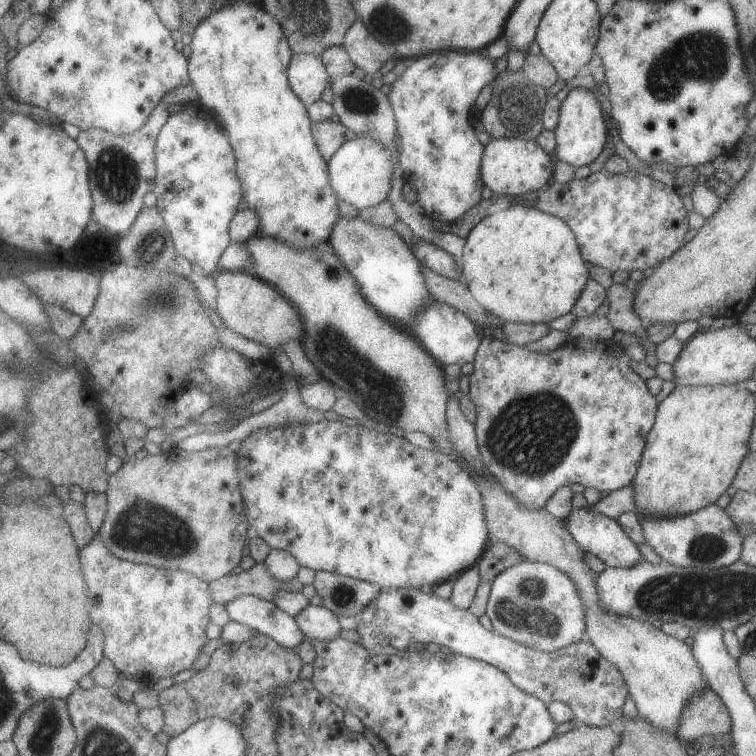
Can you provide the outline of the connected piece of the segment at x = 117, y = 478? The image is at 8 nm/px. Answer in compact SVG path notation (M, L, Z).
M211 447L204 451L189 452L173 448L172 451L160 453L156 455L147 455L145 458L138 460L136 457L131 457L127 462L124 462L122 467L116 473L110 476L110 484L106 495L108 496L108 513L101 527L99 535L104 538L106 545L112 553L115 553L123 560L131 560L133 562L143 562L143 564L153 564L157 568L181 568L187 572L193 572L197 576L203 576L203 580L210 583L218 578L230 575L245 556L245 544L247 537L251 537L253 530L249 525L246 500L244 499L241 486L241 478L239 476L239 465L237 452L233 452L229 447Z

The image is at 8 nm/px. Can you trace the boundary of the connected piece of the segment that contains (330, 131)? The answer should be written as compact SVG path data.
M330 119L323 122L313 122L313 128L319 150L328 162L348 140L358 137L358 134L345 124L332 122Z

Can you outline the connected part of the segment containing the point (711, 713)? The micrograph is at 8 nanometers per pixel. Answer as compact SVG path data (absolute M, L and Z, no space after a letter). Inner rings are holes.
M703 689L682 708L677 719L675 736L684 744L705 735L722 735L729 732L730 717L727 707L713 690Z

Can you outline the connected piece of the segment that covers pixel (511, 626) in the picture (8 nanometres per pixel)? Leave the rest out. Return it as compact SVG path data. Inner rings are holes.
M519 561L494 576L484 613L497 634L544 653L576 643L585 630L576 586L558 568L545 563Z

